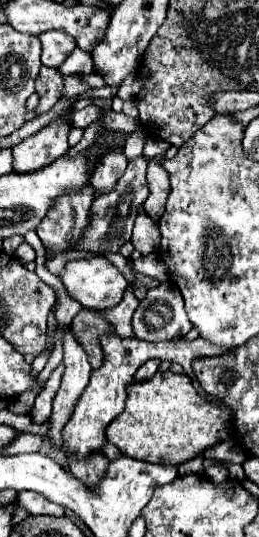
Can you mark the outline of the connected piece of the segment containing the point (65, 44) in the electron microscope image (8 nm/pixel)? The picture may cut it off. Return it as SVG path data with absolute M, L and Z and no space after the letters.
M46 31L40 35L42 41L42 65L58 67L76 47L76 41L62 31Z

